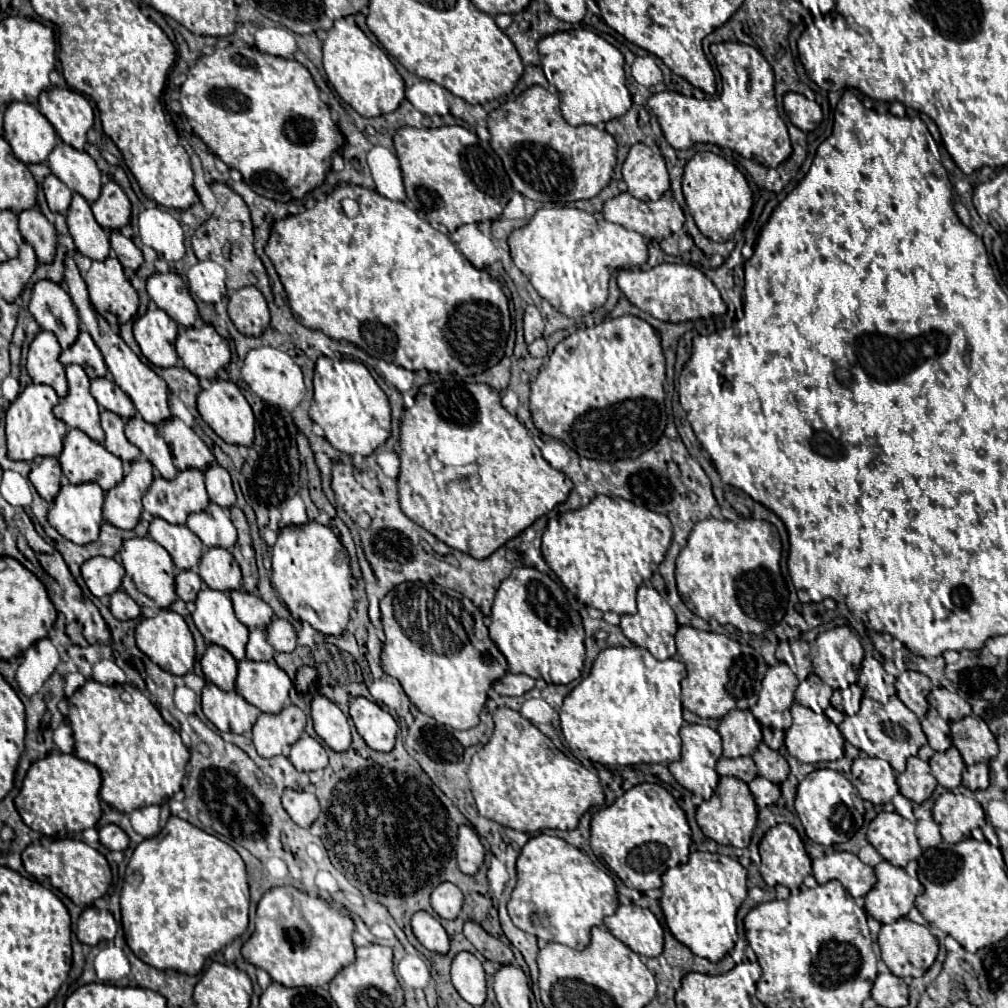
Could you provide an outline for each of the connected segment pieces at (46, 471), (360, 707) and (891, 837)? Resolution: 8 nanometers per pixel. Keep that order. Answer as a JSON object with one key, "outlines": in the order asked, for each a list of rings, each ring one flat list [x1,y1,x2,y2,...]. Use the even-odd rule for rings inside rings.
{"outlines":[[[47,456,47,458,39,458,29,474,29,480,33,482,33,486,37,488,37,492,41,494,41,498,45,498,47,502,51,502,59,488,61,488,61,464,55,456]],[[359,696,351,702,349,712,357,732,369,744,369,748,381,752,389,752,393,748,399,726,387,710,383,710,377,702]],[[879,812,867,828,867,840,887,862,901,868,923,852,915,836,915,824,897,812]]]}

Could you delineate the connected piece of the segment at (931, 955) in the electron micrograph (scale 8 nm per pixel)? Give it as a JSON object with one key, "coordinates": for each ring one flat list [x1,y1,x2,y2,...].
{"coordinates":[[899,918,893,924,881,926,877,944,881,948,881,960,899,978,923,976,933,966,933,962,937,958,937,952,939,952,939,940,931,934,931,930,927,926,919,926,919,924,911,922,907,918]]}

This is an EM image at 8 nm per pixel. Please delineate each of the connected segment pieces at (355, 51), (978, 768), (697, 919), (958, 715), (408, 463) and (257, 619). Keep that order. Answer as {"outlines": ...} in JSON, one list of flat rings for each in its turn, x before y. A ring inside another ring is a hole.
{"outlines":[[[355,16,335,20,323,42,323,68,337,94,361,116,381,116,395,112,405,98,405,82,391,64,389,56,373,44,357,26]],[[985,763,967,766,963,772,963,786,969,790,985,790,989,786,989,766]],[[691,852,689,862,663,874,661,892,661,908,669,930,693,954,719,962,733,950,737,942,735,916,747,898,747,870,737,860,711,852]],[[933,688,929,698,927,698,929,706,933,706,947,722,957,722,965,716,971,716,971,704,967,700,963,700,959,694,949,692,945,688]],[[447,380,423,386,415,396,415,406,403,414,399,444,401,510,437,540,473,558,491,556,537,518,565,502,573,490,573,482,549,466,525,426,501,406,499,392,487,384],[461,430,477,450,479,480,471,480,465,498,453,498,449,490,441,490,435,482,429,458,433,454,431,446,449,440,449,432,457,438]],[[243,588,231,590,229,596,231,596,231,602,233,602,237,618,247,628,253,628,253,626,265,628,271,622,273,610,261,596,255,596,255,594,251,594,251,592,243,590]]]}

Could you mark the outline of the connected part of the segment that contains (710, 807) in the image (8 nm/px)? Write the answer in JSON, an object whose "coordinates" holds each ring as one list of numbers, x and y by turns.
{"coordinates":[[721,778,717,790,709,800,697,808,697,824,703,834,719,844,733,844,735,848,747,848,757,826,757,804,745,782,739,778]]}

